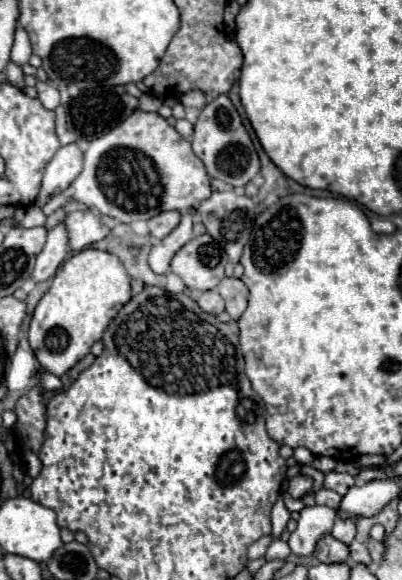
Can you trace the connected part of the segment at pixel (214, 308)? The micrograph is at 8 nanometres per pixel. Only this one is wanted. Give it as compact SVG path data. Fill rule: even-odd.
M206 290L206 292L202 292L196 302L198 302L198 306L200 306L204 312L208 312L208 314L218 316L218 314L224 312L224 300L222 300L222 296L220 296L216 290Z

